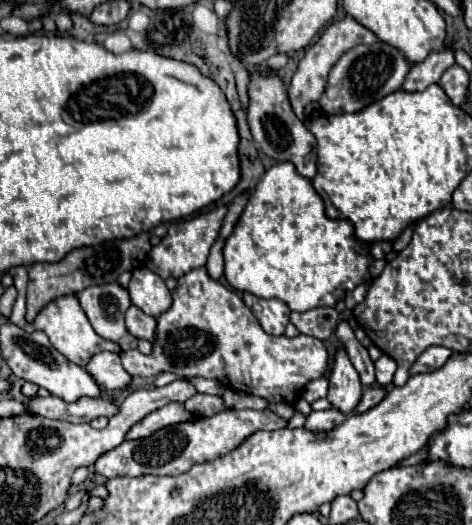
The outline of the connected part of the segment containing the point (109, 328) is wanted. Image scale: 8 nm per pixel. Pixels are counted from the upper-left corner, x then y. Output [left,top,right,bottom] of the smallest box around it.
[77,282,137,350]

